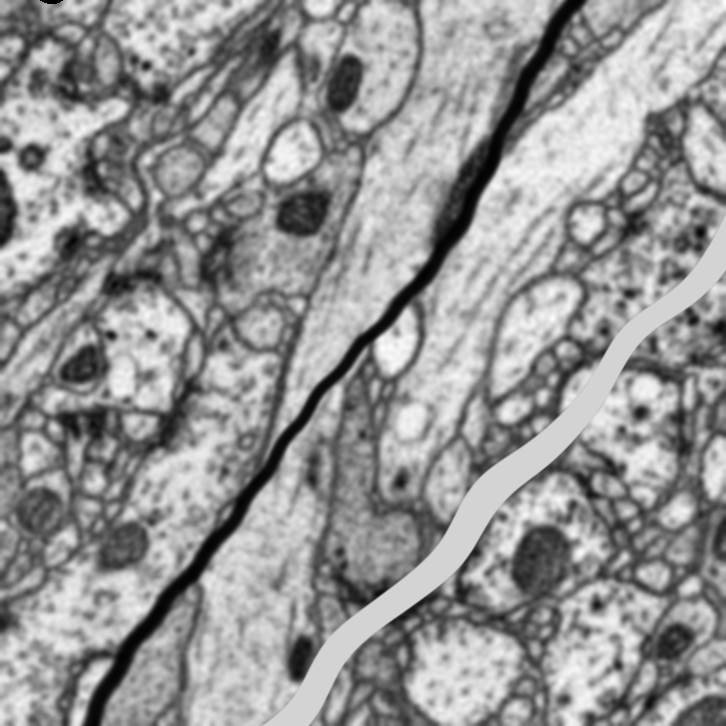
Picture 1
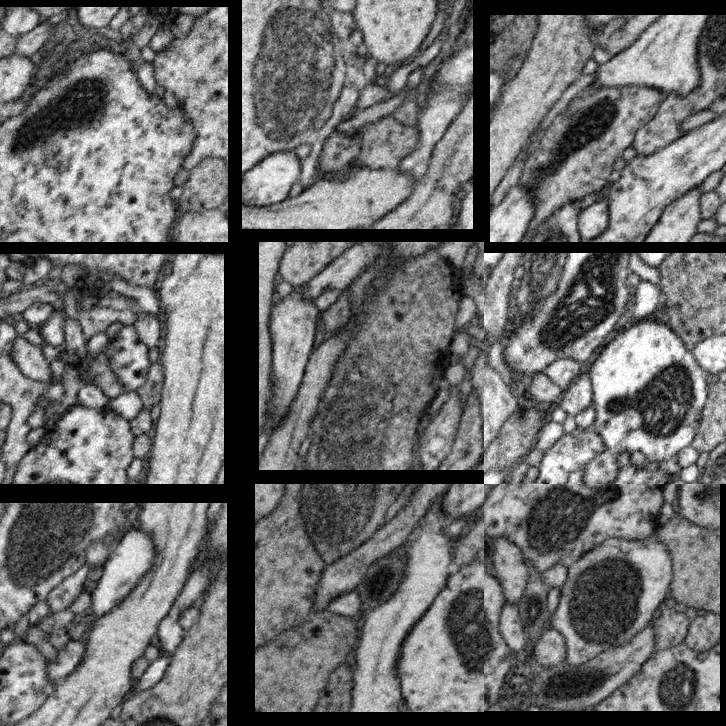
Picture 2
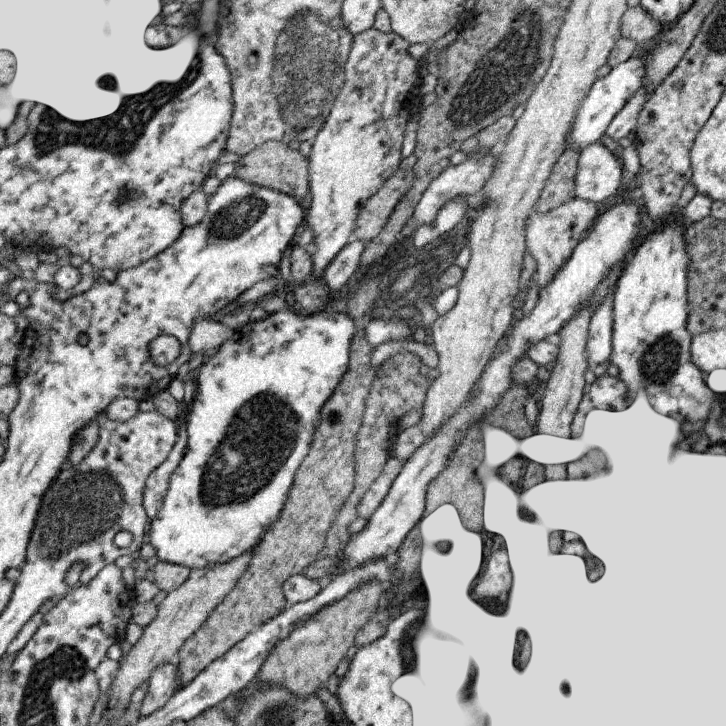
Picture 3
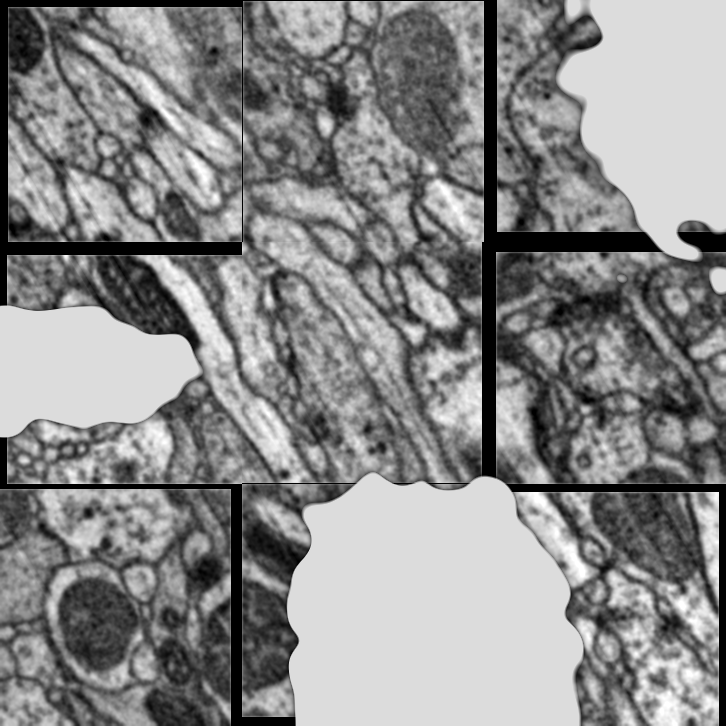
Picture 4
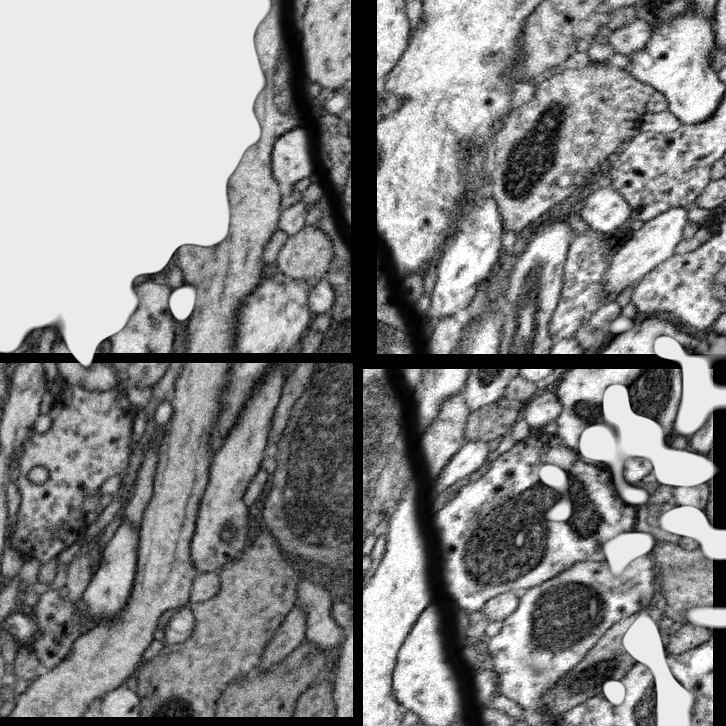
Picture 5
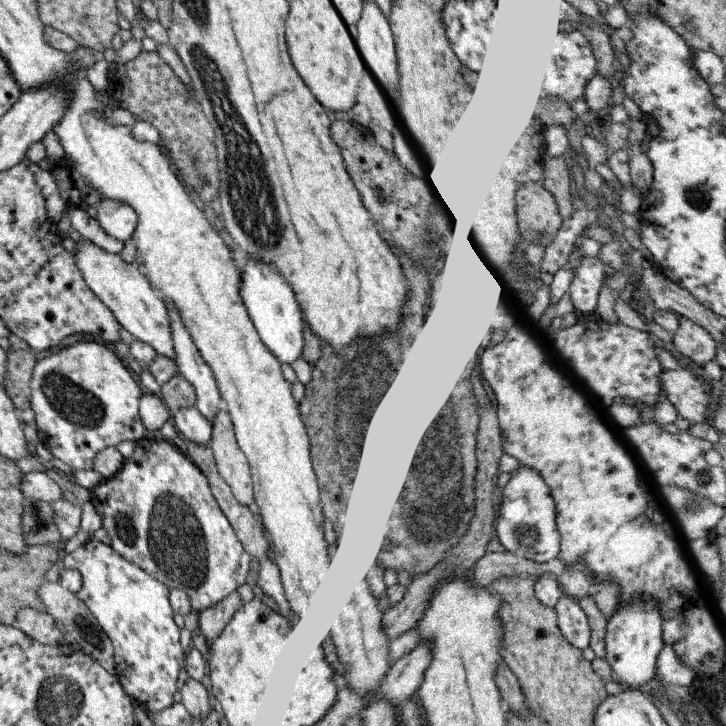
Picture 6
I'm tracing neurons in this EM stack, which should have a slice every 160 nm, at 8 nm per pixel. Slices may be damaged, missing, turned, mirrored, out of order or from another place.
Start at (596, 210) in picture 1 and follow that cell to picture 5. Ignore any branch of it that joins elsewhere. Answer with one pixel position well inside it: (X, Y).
(604, 211)

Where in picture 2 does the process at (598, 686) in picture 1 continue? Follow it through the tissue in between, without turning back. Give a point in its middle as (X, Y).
(609, 594)

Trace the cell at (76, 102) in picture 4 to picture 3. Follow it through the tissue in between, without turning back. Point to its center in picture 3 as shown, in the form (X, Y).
(672, 116)

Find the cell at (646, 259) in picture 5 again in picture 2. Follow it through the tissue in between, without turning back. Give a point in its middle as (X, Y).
(677, 225)

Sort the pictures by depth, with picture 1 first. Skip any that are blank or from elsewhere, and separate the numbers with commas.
1, 6, 5, 2, 4, 3

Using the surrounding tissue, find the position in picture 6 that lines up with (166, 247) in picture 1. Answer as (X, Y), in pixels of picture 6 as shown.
(560, 280)

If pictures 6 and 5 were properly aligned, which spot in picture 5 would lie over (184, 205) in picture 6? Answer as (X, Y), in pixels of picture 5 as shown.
(541, 212)

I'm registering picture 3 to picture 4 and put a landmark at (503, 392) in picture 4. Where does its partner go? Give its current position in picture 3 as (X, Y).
(233, 383)

